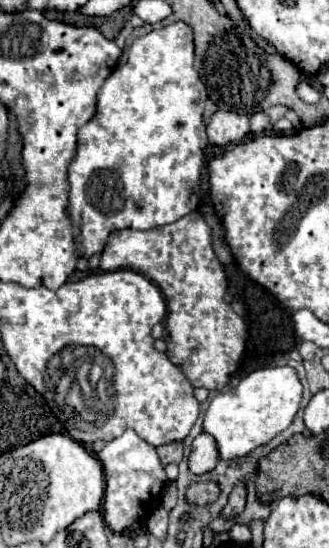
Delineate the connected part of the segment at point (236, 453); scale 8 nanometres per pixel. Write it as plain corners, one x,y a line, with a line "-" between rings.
263,367
249,373
239,381
237,387
217,395
203,421
203,431
217,439
217,449
221,459
239,459
253,449
269,443
277,433
287,429
299,411
303,387
293,367

